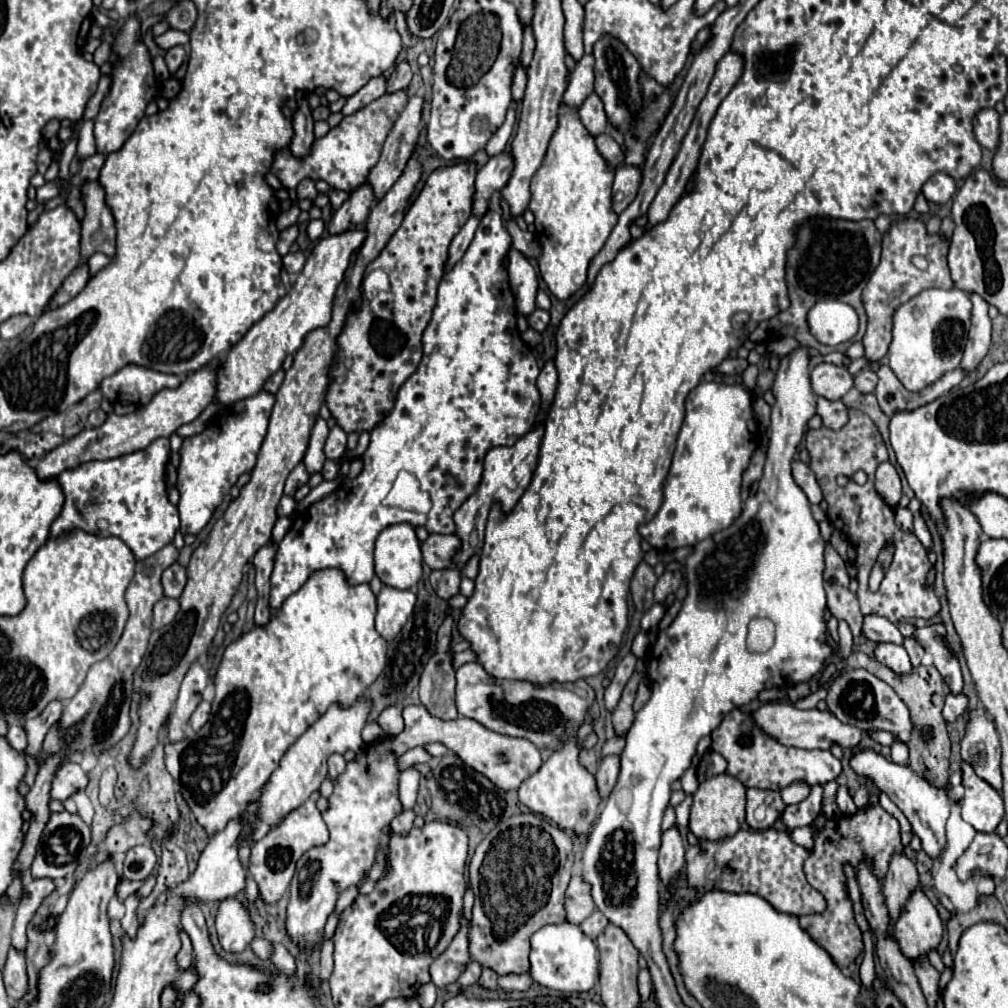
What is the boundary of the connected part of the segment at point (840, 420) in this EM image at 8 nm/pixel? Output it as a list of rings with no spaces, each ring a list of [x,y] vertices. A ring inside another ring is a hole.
[[[818,399],[818,415],[822,417],[824,427],[828,429],[842,429],[848,423],[848,407],[842,401],[828,401],[828,399]]]

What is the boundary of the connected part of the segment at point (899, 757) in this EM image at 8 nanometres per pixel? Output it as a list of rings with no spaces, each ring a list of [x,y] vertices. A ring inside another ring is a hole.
[[[894,735],[894,743],[892,743],[892,761],[896,761],[896,763],[908,761],[908,747],[898,735]]]

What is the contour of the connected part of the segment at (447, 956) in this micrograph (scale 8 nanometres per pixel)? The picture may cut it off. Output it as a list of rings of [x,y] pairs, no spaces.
[[[462,915],[460,919],[460,931],[456,933],[456,937],[452,939],[452,943],[448,945],[448,949],[438,957],[434,959],[434,963],[430,965],[430,975],[432,975],[432,983],[440,989],[444,989],[446,985],[454,983],[460,973],[464,971],[466,963],[470,961],[470,955],[468,955],[468,921],[466,917]]]

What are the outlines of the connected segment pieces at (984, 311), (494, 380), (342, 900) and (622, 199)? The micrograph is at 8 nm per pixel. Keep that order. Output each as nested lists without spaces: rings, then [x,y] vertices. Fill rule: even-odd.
[[[970,295],[974,307],[972,307],[972,329],[970,339],[964,349],[964,357],[960,363],[960,369],[964,373],[972,373],[980,361],[988,355],[990,339],[992,339],[992,321],[988,317],[988,303],[980,295]]]
[[[488,211],[482,217],[464,257],[442,277],[434,315],[422,337],[422,363],[418,371],[400,387],[392,413],[370,433],[370,445],[362,455],[364,467],[360,475],[356,479],[342,479],[336,491],[298,513],[286,537],[278,543],[274,571],[270,577],[272,611],[276,611],[288,595],[296,593],[318,569],[338,567],[346,573],[350,585],[370,583],[374,577],[374,541],[388,525],[410,523],[414,527],[422,525],[430,533],[450,535],[454,531],[454,511],[478,489],[482,481],[486,453],[494,447],[510,447],[532,431],[540,411],[540,393],[536,387],[540,367],[518,331],[514,295],[504,267],[504,257],[510,243],[512,239],[502,223],[502,217]],[[402,469],[414,473],[420,487],[430,493],[432,509],[428,515],[398,511],[396,507],[382,507],[382,499],[388,495],[398,471]]]
[[[358,885],[356,887],[348,887],[346,891],[342,891],[342,895],[338,897],[338,903],[336,903],[336,911],[342,913],[356,899],[356,895],[358,895]]]
[[[624,165],[616,171],[614,187],[612,187],[612,193],[614,193],[612,207],[616,213],[622,213],[634,201],[634,197],[638,195],[640,183],[642,183],[642,171],[638,167]]]

